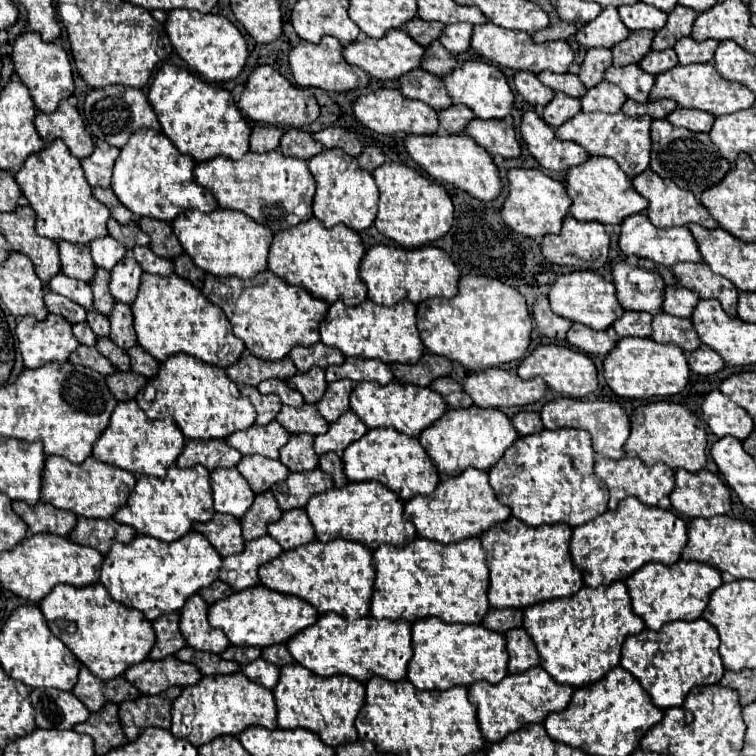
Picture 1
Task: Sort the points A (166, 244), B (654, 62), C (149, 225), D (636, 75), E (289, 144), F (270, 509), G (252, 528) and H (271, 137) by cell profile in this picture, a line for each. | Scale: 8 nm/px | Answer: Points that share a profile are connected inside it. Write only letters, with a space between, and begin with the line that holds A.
A C
B
D
E
F G
H

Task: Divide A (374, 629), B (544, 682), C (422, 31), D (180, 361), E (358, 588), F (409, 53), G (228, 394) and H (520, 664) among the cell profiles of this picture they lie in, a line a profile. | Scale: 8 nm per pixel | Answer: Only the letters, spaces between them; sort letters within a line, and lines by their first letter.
A
B
C
D G
E
F
H

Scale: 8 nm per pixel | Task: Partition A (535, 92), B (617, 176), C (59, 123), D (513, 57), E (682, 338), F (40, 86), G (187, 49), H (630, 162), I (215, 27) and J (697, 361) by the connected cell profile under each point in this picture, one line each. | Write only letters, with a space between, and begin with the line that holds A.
A
B
C
D
E
F
G I
H
J

